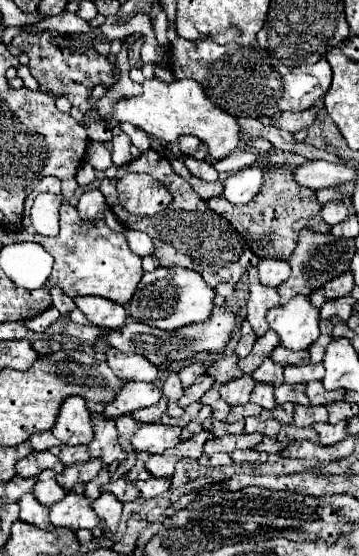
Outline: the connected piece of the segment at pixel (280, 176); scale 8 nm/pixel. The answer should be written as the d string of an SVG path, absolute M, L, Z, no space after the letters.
M264 167L263 184L260 193L248 203L248 205L232 205L224 197L208 199L212 211L226 217L234 229L246 239L246 243L254 249L254 253L264 257L280 257L288 259L298 243L300 229L308 227L314 231L330 231L330 227L320 217L320 201L316 199L316 193L308 187L298 187L294 183L294 175L286 167Z

